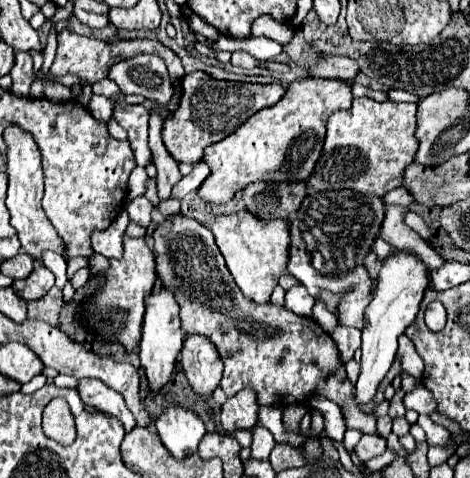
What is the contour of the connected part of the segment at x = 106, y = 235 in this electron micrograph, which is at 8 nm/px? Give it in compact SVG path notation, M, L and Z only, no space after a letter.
M122 211L108 229L92 233L92 249L108 259L120 259L122 257L122 237L124 237L128 223L130 221L126 217L126 211Z

